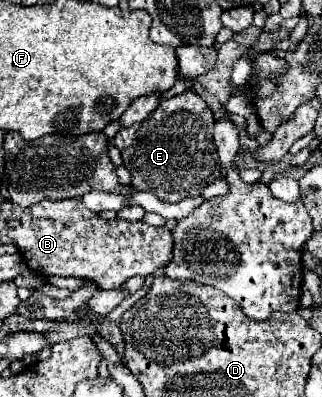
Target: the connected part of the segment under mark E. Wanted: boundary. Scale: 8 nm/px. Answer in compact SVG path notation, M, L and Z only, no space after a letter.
M192 90L164 100L148 118L122 128L114 146L124 158L124 166L132 174L132 186L152 192L164 202L180 202L200 196L200 192L220 178L220 160L212 140L214 116L206 102Z

